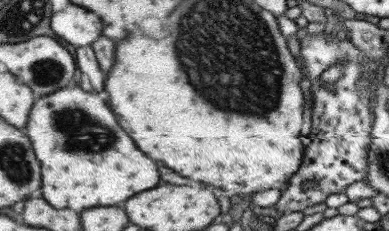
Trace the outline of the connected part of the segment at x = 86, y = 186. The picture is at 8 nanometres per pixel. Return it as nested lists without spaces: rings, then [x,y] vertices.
[[[76,84],[33,103],[23,130],[41,161],[43,199],[55,209],[73,209],[81,215],[81,209],[119,205],[129,197],[159,185],[157,163],[137,149],[107,103],[109,95],[105,90],[90,93]]]

